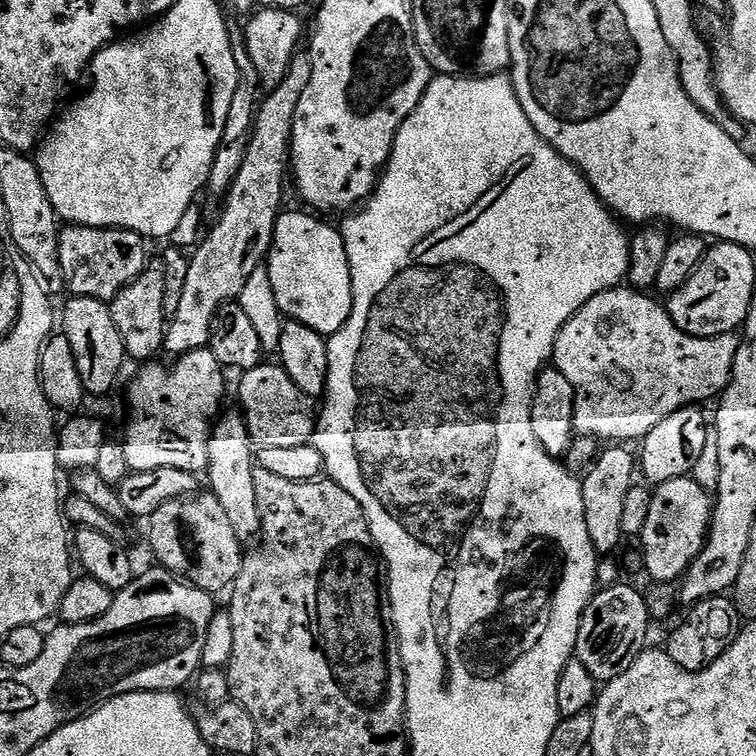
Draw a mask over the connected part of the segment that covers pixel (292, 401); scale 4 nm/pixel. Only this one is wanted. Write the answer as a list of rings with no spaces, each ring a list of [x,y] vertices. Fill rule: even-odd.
[[[262,362],[256,368],[243,373],[239,379],[239,407],[248,424],[248,433],[252,435],[253,445],[260,448],[302,446],[313,439],[318,419],[317,409],[312,409],[313,397],[298,390],[298,386],[294,386],[294,382],[279,363]]]

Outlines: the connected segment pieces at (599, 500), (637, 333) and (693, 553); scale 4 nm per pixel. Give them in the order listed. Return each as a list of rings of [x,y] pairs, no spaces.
[[[608,446],[595,457],[594,463],[587,469],[588,477],[583,477],[582,502],[586,510],[586,530],[590,530],[590,542],[597,553],[612,554],[617,550],[620,540],[625,539],[622,530],[622,506],[626,494],[632,489],[634,477],[638,472],[638,460],[627,452],[624,446]]]
[[[627,286],[611,288],[608,292],[598,294],[594,298],[590,298],[590,302],[586,302],[586,306],[582,306],[582,310],[578,310],[578,314],[574,314],[574,318],[570,318],[570,322],[566,322],[566,326],[562,326],[562,330],[554,342],[551,363],[559,372],[566,374],[570,386],[574,386],[576,391],[576,432],[581,437],[595,438],[600,442],[603,440],[608,440],[604,442],[643,441],[644,437],[650,434],[650,430],[654,430],[654,426],[658,426],[658,422],[662,422],[662,418],[670,418],[670,414],[683,408],[703,405],[705,403],[703,400],[713,399],[712,401],[715,401],[728,387],[732,377],[734,358],[738,354],[740,336],[736,332],[727,332],[725,336],[711,336],[710,338],[686,334],[682,330],[678,330],[678,326],[674,326],[667,307],[661,301],[659,304],[658,301],[651,300],[650,297],[651,295],[638,292],[635,288]]]
[[[691,475],[659,485],[652,493],[650,515],[638,537],[644,554],[644,572],[656,580],[679,581],[704,548],[713,507],[713,497]]]

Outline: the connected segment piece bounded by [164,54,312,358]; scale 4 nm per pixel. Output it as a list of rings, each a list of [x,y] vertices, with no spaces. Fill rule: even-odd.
[[[297,54],[292,57],[291,62],[288,63],[288,73],[282,82],[278,82],[278,86],[271,89],[267,93],[268,96],[259,101],[256,110],[256,120],[252,124],[252,134],[248,138],[248,149],[246,150],[246,158],[242,158],[242,170],[238,170],[238,178],[234,178],[232,185],[228,187],[227,196],[223,197],[222,204],[224,204],[224,213],[220,216],[220,221],[212,228],[212,233],[201,242],[196,248],[196,253],[191,253],[188,269],[186,270],[186,286],[182,286],[182,299],[178,302],[178,310],[167,321],[166,331],[164,333],[164,352],[169,357],[175,358],[177,356],[184,356],[190,350],[198,350],[199,348],[208,347],[208,339],[210,338],[210,322],[214,322],[214,314],[218,314],[218,310],[223,304],[231,304],[239,301],[242,294],[243,287],[246,286],[246,282],[250,281],[250,276],[262,268],[265,263],[268,251],[272,249],[272,239],[274,238],[274,230],[276,229],[276,220],[280,217],[282,211],[282,205],[280,203],[284,200],[284,176],[289,175],[290,164],[289,160],[292,155],[292,127],[294,126],[294,114],[298,110],[298,98],[302,98],[302,94],[306,91],[306,86],[310,86],[310,74],[312,73],[312,62],[307,55]]]

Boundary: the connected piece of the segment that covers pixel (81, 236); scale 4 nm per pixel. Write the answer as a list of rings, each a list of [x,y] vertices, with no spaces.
[[[61,227],[58,258],[63,287],[68,287],[72,296],[111,302],[134,278],[143,274],[149,263],[144,244],[145,237],[125,228]]]

